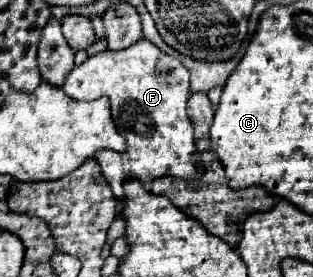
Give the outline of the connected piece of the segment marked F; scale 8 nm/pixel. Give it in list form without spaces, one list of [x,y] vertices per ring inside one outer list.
[[[141,38],[123,50],[103,50],[89,56],[67,74],[63,90],[75,100],[91,101],[99,96],[111,100],[113,120],[127,140],[127,150],[97,152],[95,160],[117,200],[123,198],[123,178],[139,178],[141,182],[147,182],[159,176],[187,180],[201,176],[201,158],[195,148],[193,126],[185,112],[191,94],[189,70],[181,60],[161,52],[147,38]]]

